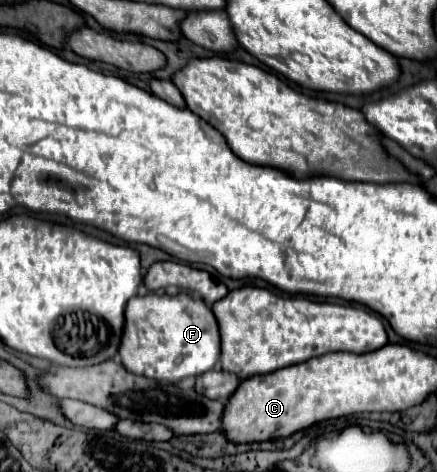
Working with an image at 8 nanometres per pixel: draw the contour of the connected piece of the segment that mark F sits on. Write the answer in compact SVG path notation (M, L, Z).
M186 293L180 295L156 295L134 297L126 305L126 325L120 345L122 365L132 375L144 375L156 381L178 383L186 377L198 377L220 359L220 331L216 317L202 299L194 299Z

